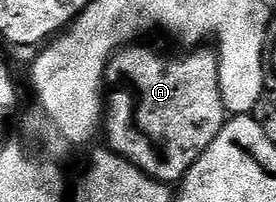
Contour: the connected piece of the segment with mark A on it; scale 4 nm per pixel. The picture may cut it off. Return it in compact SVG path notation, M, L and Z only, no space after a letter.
M127 45L119 50L110 59L110 64L106 66L105 86L108 88L108 94L104 99L104 131L110 134L109 146L117 151L124 159L129 159L135 163L138 168L146 175L158 179L161 183L167 185L177 184L188 173L188 169L192 169L192 165L204 153L204 149L208 149L208 145L212 145L212 141L216 141L216 137L220 133L220 129L227 121L228 108L226 100L222 97L222 86L220 85L220 73L218 72L218 56L213 50L198 51L202 49L194 49L187 59L161 59L154 51L149 51L146 47L138 47L139 45Z

